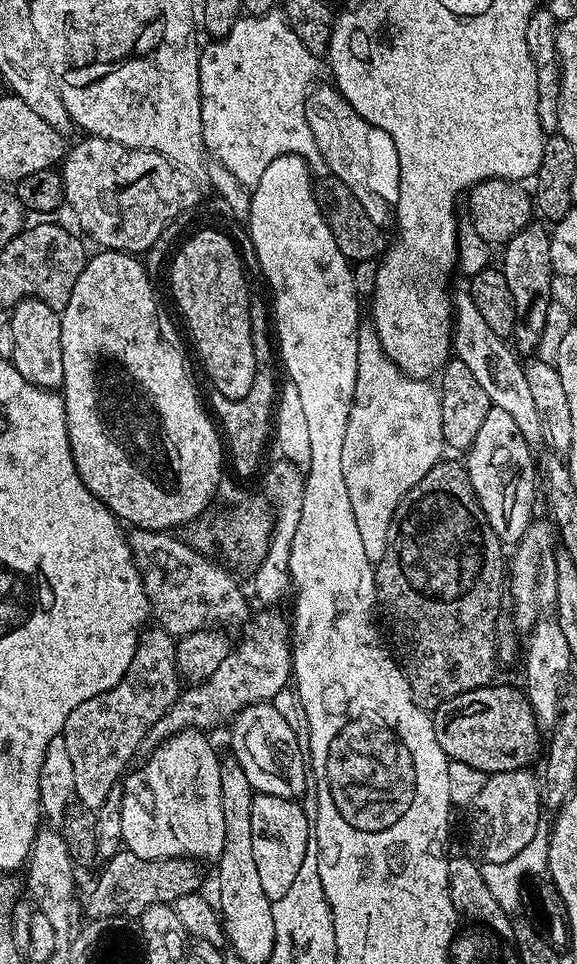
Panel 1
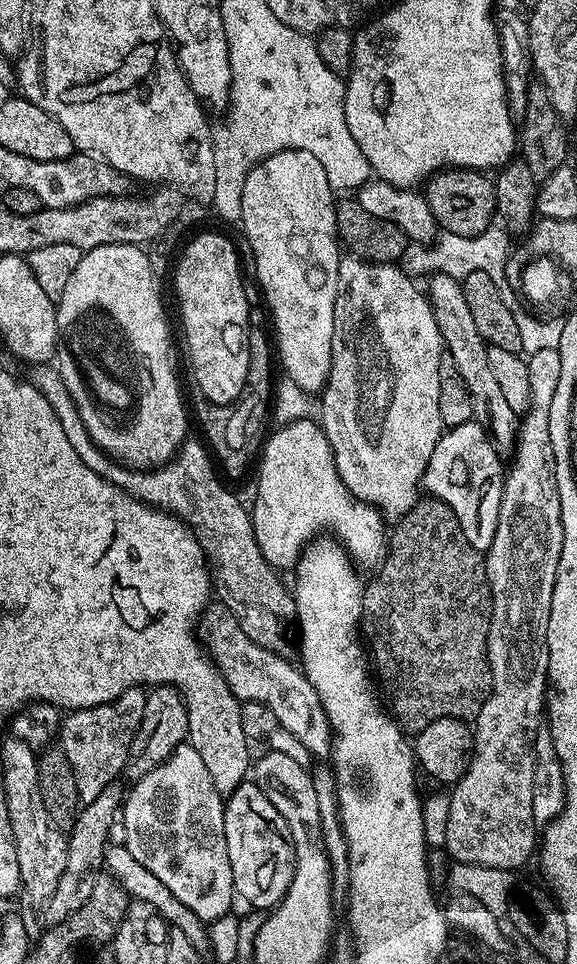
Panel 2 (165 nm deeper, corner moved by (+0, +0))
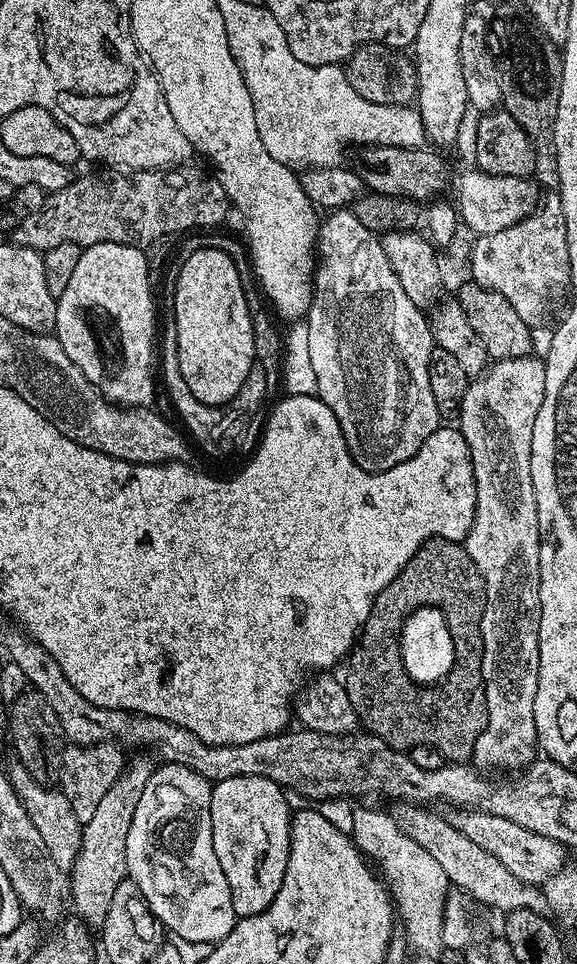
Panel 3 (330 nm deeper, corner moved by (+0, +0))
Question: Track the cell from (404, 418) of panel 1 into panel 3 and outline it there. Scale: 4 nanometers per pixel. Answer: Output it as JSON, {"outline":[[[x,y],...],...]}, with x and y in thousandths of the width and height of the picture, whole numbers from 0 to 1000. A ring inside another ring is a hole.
{"outline":[[[575,218],[563,224],[568,225],[563,228],[560,225],[551,232],[555,267],[544,283],[541,315],[534,320],[530,329],[530,339],[537,351],[537,377],[544,379],[544,389],[551,392],[548,410],[558,417],[565,417],[565,421],[572,421],[572,425],[579,425],[614,479],[620,479],[620,483],[627,483],[627,488],[636,490],[676,488],[683,483],[718,475],[718,471],[724,471],[731,459],[738,459],[738,454],[745,454],[745,450],[752,450],[752,446],[764,443],[766,440],[763,426],[752,417],[752,408],[745,405],[742,381],[745,380],[745,367],[752,360],[749,338],[744,329],[718,313],[711,313],[704,301],[697,301],[697,293],[690,293],[690,284],[683,284],[676,272],[669,272],[669,259],[662,259],[659,245],[634,239],[634,234],[627,234],[627,230],[620,230],[620,226],[614,226],[614,222],[607,218]]]}

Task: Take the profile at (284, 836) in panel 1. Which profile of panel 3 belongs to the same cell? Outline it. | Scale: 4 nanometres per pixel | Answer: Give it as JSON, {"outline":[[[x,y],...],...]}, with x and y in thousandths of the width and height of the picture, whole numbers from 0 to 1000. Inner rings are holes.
{"outline":[[[406,806],[392,807],[367,813],[364,828],[364,861],[371,869],[371,886],[378,886],[378,898],[385,898],[385,907],[392,907],[392,915],[399,915],[399,932],[411,951],[438,950],[475,936],[475,927],[482,927],[482,919],[489,919],[489,911],[496,907],[496,894],[503,886],[503,857],[506,842],[499,838],[499,830],[492,827],[494,818],[468,807]]]}

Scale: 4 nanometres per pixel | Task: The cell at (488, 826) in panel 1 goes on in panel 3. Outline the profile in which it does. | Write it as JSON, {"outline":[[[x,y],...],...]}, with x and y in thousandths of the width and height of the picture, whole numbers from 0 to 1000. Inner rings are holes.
{"outline":[[[919,368],[906,369],[905,371],[891,371],[889,373],[861,373],[851,380],[839,383],[839,386],[830,390],[823,391],[813,397],[808,409],[801,413],[797,418],[797,425],[794,428],[794,443],[801,454],[808,454],[808,463],[815,467],[815,475],[818,476],[818,482],[821,483],[821,500],[825,501],[825,528],[821,529],[821,541],[815,546],[811,551],[811,557],[801,561],[804,570],[815,575],[815,579],[821,579],[821,587],[828,587],[828,591],[835,595],[839,601],[839,607],[842,608],[842,629],[839,630],[839,636],[835,637],[835,710],[839,711],[839,731],[846,733],[846,748],[842,753],[835,757],[835,761],[828,761],[828,770],[821,770],[821,778],[818,779],[818,788],[827,797],[834,799],[853,799],[846,797],[880,797],[873,799],[906,799],[922,791],[924,788],[931,787],[932,784],[932,773],[929,770],[929,754],[925,753],[925,720],[932,720],[932,670],[936,669],[936,663],[932,662],[932,645],[936,644],[936,543],[932,541],[932,521],[929,520],[929,513],[925,512],[925,496],[919,496],[919,459],[922,457],[922,451],[925,450],[925,434],[932,434],[932,425],[939,425],[939,413],[946,409],[946,380],[943,373],[934,369]]]}

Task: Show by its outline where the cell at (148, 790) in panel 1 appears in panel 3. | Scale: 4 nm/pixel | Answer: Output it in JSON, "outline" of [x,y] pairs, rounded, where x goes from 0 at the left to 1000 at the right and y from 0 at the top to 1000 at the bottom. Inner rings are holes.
{"outline":[[[279,791],[260,803],[260,811],[246,820],[246,828],[239,831],[239,840],[232,840],[232,853],[225,853],[225,865],[218,865],[218,898],[220,912],[232,914],[246,923],[260,944],[293,968],[308,973],[322,973],[322,977],[357,977],[369,981],[381,978],[406,965],[411,956],[409,945],[399,932],[399,915],[392,915],[392,907],[385,907],[385,898],[378,898],[378,886],[371,886],[371,869],[364,861],[364,828],[367,827],[367,813],[350,803],[340,802],[326,795],[298,791]]]}

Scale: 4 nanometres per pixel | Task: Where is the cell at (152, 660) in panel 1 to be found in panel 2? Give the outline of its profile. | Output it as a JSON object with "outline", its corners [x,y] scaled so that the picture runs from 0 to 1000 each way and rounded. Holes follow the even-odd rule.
{"outline":[[[237,712],[220,714],[191,728],[165,730],[161,734],[135,734],[109,744],[101,772],[111,777],[121,799],[128,799],[128,815],[135,817],[140,835],[163,832],[170,824],[203,812],[201,804],[217,800],[229,767],[246,749],[246,737],[253,737],[253,718]]]}

